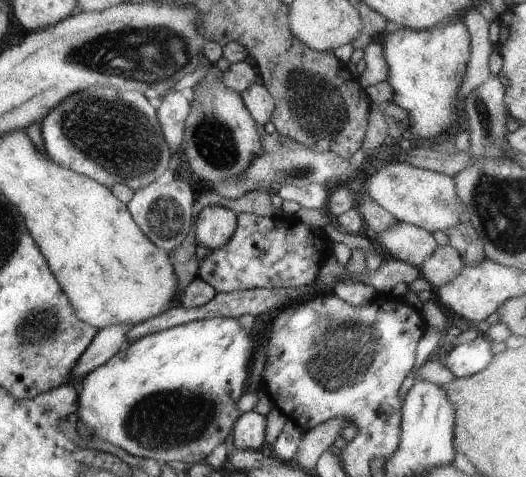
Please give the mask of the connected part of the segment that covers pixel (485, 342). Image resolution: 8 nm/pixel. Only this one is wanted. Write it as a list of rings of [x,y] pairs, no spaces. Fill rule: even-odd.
[[[478,336],[475,341],[454,347],[442,364],[458,377],[467,377],[480,372],[494,356],[489,337]]]

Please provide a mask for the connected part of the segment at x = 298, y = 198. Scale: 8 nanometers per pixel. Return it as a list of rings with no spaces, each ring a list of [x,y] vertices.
[[[310,183],[301,187],[294,185],[280,186],[277,192],[282,200],[294,200],[302,208],[325,210],[332,190],[326,185]]]

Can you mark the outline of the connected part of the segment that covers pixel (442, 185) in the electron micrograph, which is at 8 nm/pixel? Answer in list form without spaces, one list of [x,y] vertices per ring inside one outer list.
[[[398,160],[392,163],[375,165],[365,184],[365,192],[388,211],[397,221],[413,224],[432,234],[437,230],[445,232],[466,219],[461,198],[457,195],[454,179],[451,176],[429,171]]]

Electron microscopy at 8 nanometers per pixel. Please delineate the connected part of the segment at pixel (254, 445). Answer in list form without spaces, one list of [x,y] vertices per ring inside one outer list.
[[[255,411],[241,413],[233,426],[234,444],[236,448],[253,451],[261,450],[266,446],[264,441],[266,417]]]

